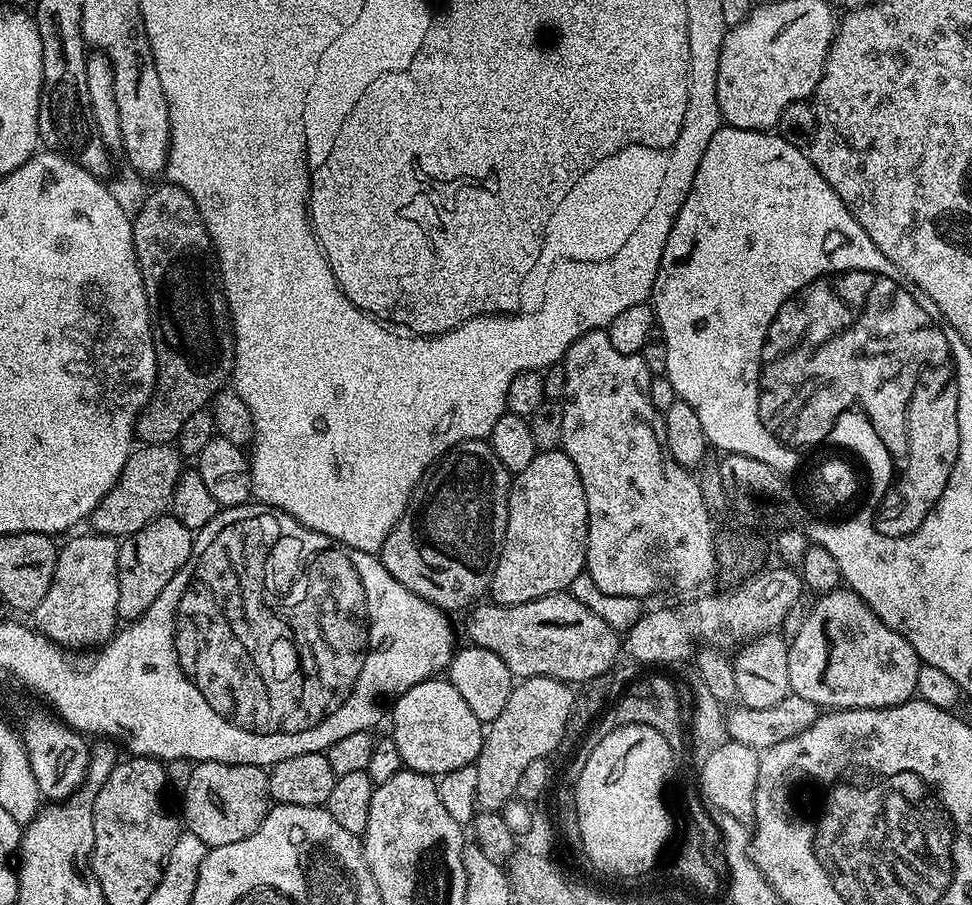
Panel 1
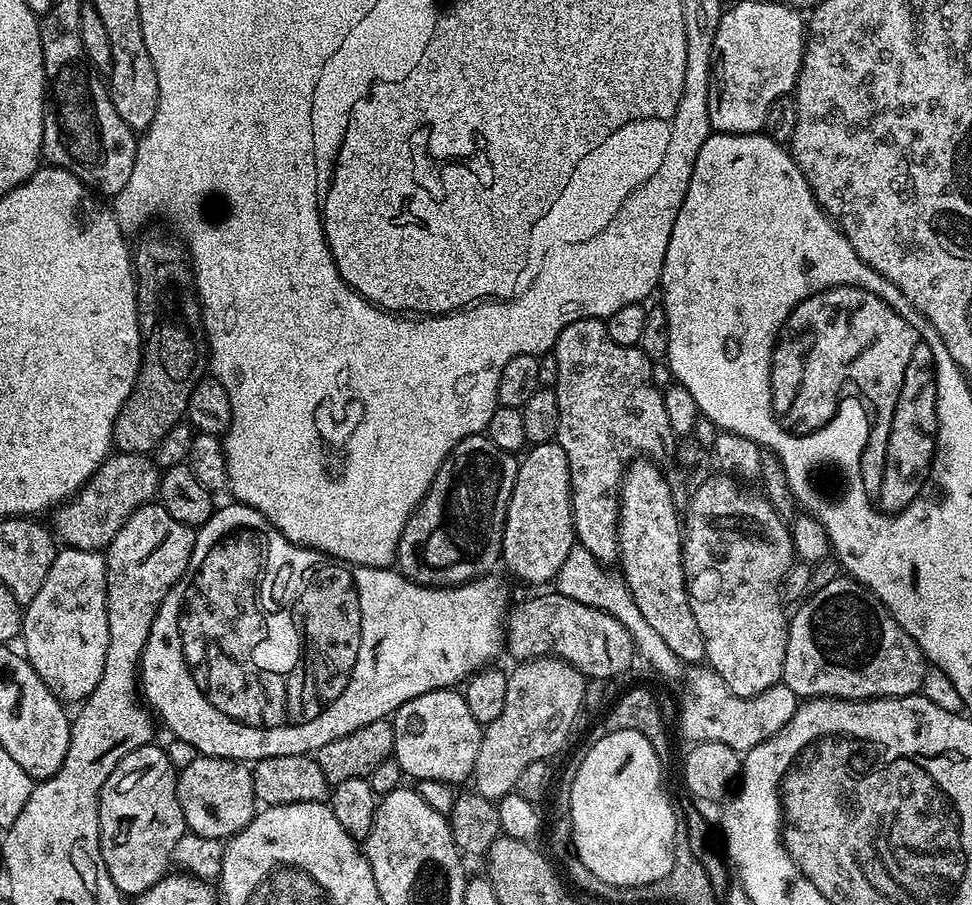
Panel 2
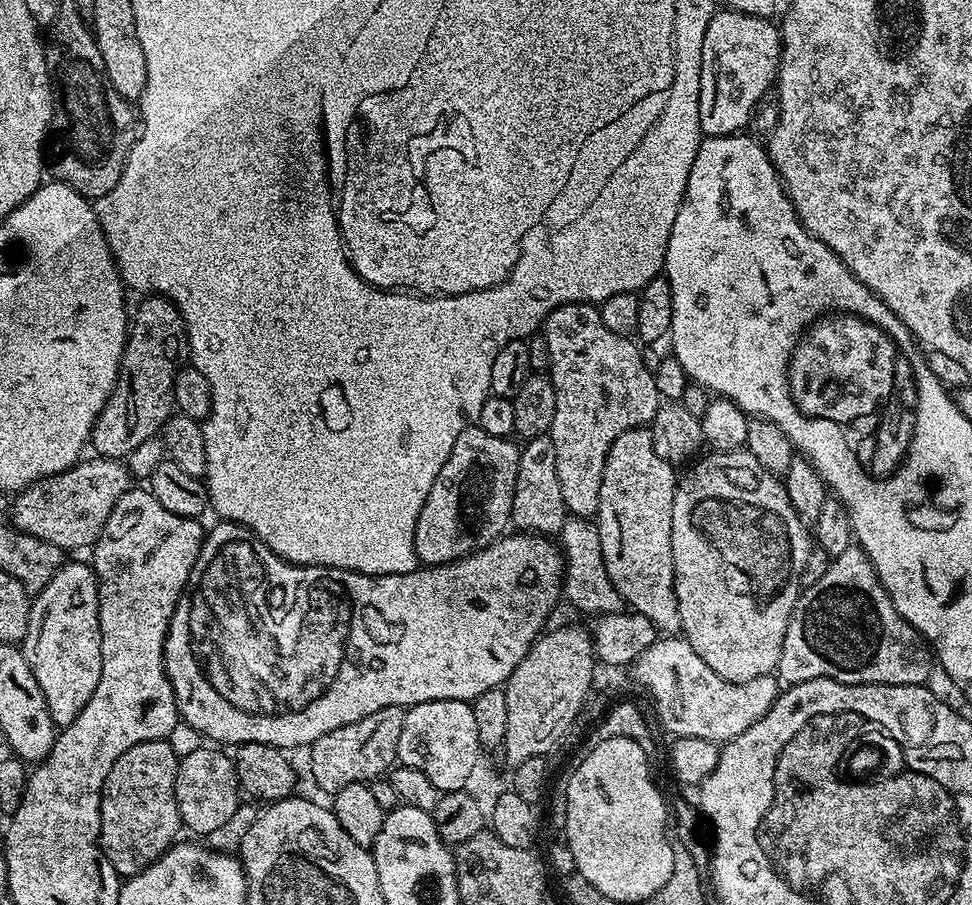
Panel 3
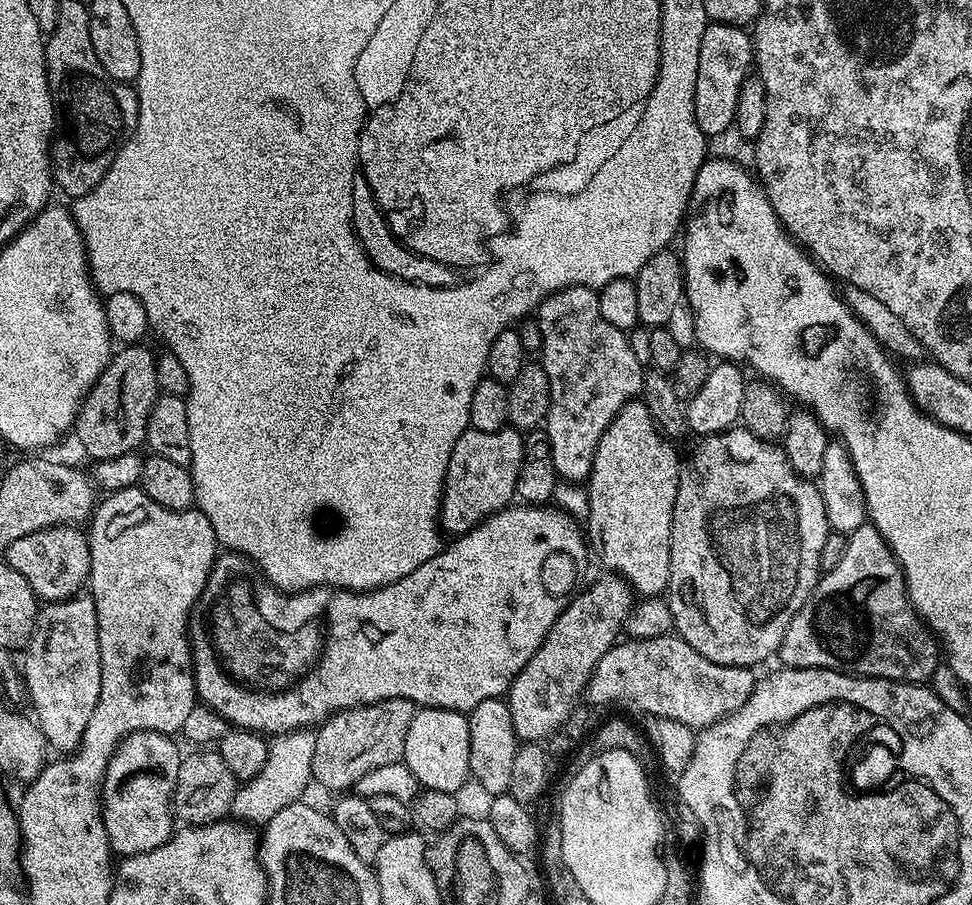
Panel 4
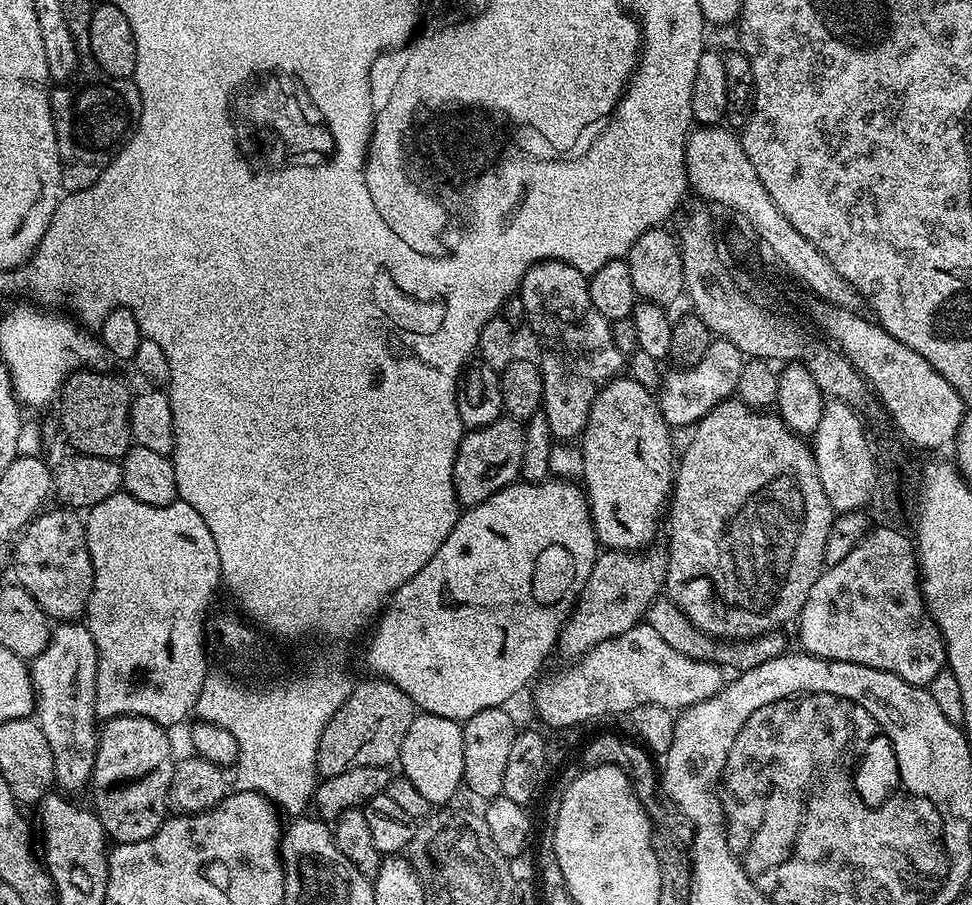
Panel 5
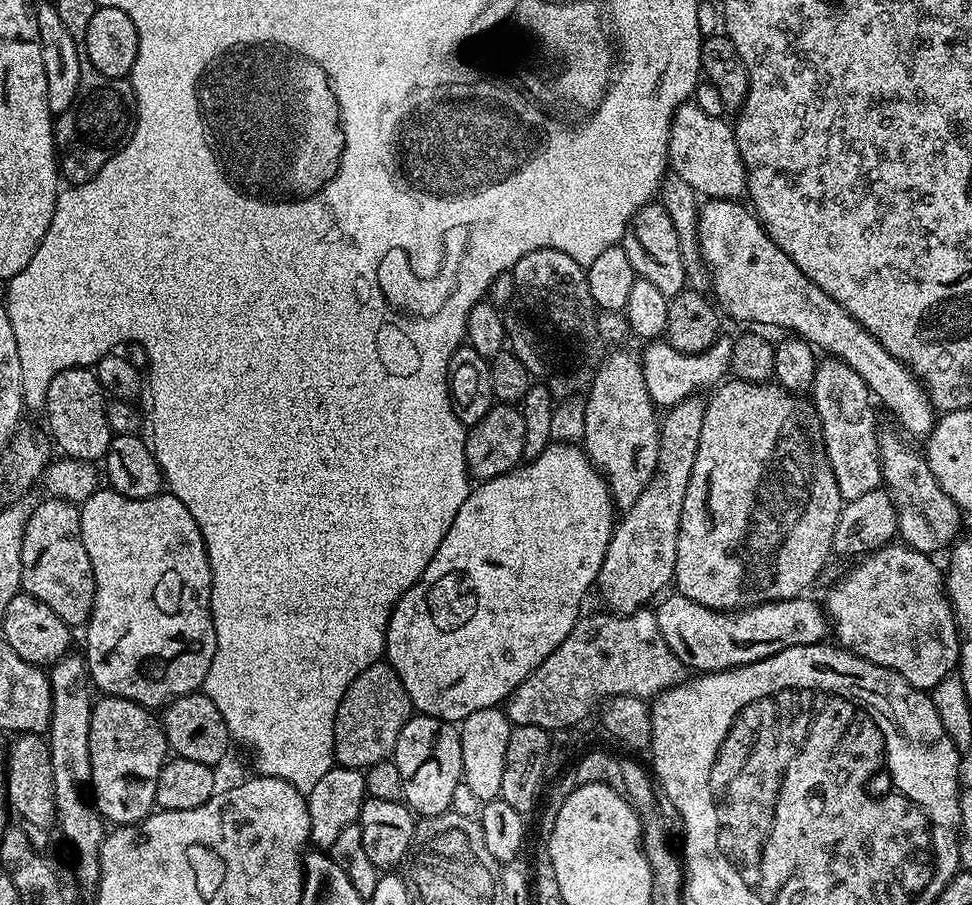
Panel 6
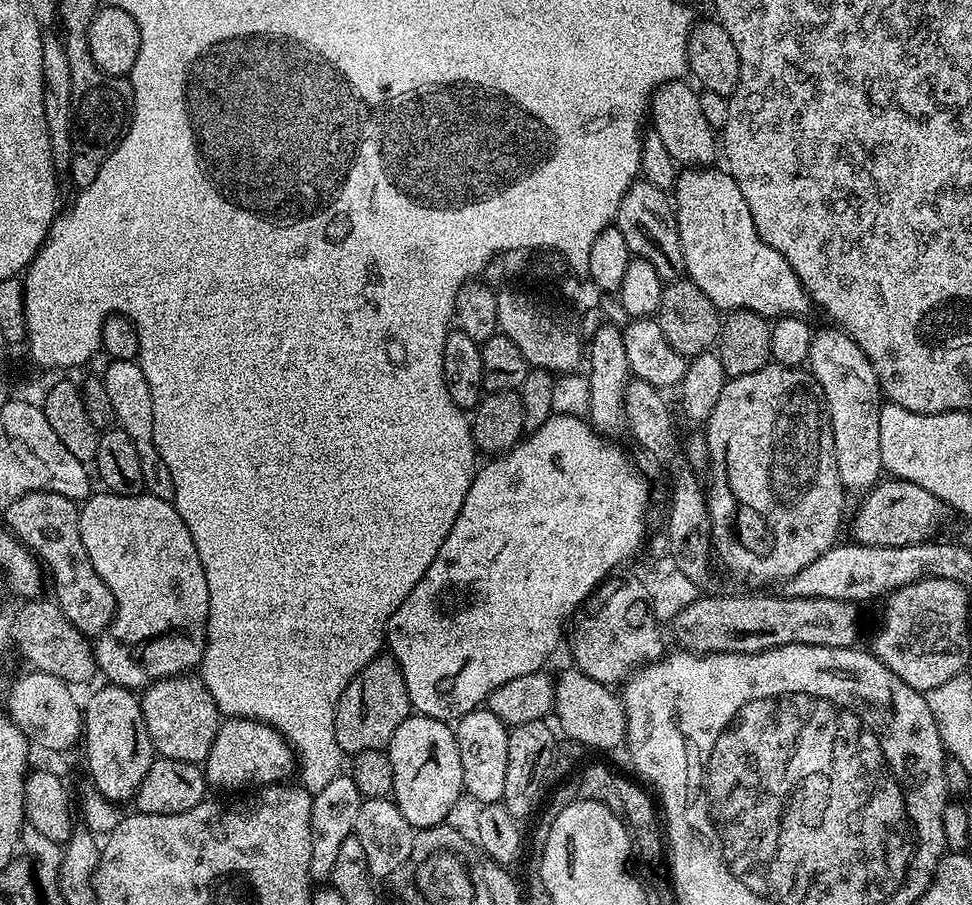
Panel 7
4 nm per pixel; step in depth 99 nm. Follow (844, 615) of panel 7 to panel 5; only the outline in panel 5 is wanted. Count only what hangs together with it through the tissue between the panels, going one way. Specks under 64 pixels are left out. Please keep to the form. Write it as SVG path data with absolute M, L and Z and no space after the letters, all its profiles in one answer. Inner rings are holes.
M657 598L649 606L646 622L669 646L674 646L674 650L678 650L678 654L686 654L686 658L695 660L708 660L709 663L719 664L728 670L753 668L762 662L772 660L775 656L783 656L786 652L783 636L785 633L780 630L768 632L765 636L757 636L755 640L743 642L717 640L715 636L707 636L705 632L698 630L698 626L694 626L694 622L690 622L690 618L686 618L686 614L682 614L682 610L678 610L678 606L673 600L667 598Z

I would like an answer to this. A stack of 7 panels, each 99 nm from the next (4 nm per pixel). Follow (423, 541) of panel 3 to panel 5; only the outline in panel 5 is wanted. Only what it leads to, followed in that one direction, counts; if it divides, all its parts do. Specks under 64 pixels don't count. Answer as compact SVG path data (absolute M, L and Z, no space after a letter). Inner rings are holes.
M501 418L481 428L465 431L454 458L454 490L456 503L465 509L486 502L498 490L517 483L524 453L524 424L511 418Z

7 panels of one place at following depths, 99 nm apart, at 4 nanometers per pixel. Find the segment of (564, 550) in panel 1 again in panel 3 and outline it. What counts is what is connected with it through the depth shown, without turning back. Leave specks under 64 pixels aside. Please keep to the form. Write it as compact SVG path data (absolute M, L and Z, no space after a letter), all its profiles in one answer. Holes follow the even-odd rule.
M551 435L536 436L527 441L520 450L511 523L521 532L552 538L562 530L565 517L562 486L558 486L558 462L554 454L554 442Z

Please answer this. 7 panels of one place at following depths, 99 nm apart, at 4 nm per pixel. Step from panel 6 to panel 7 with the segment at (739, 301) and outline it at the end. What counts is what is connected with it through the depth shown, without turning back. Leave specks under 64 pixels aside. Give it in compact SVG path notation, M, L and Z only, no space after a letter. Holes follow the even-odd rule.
M692 166L681 171L676 178L674 189L674 207L678 234L682 238L682 254L687 279L692 280L714 302L714 306L725 313L736 309L752 311L765 318L781 316L800 316L810 308L808 291L798 282L798 274L774 250L774 246L766 246L754 226L754 218L750 218L750 206L746 206L746 198L742 198L742 190L738 190L738 182L727 170L716 169L716 166Z

